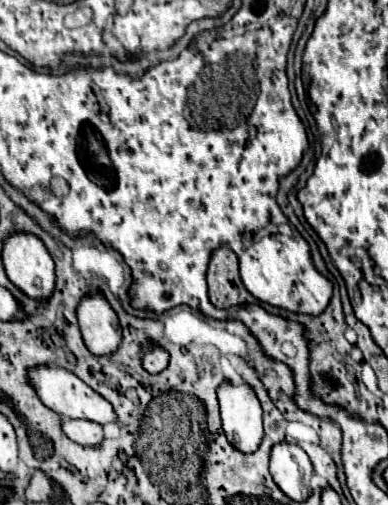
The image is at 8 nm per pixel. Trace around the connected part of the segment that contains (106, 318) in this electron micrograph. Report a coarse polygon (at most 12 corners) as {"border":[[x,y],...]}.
{"border":[[103,292],[83,296],[77,316],[85,346],[111,354],[119,318]]}

